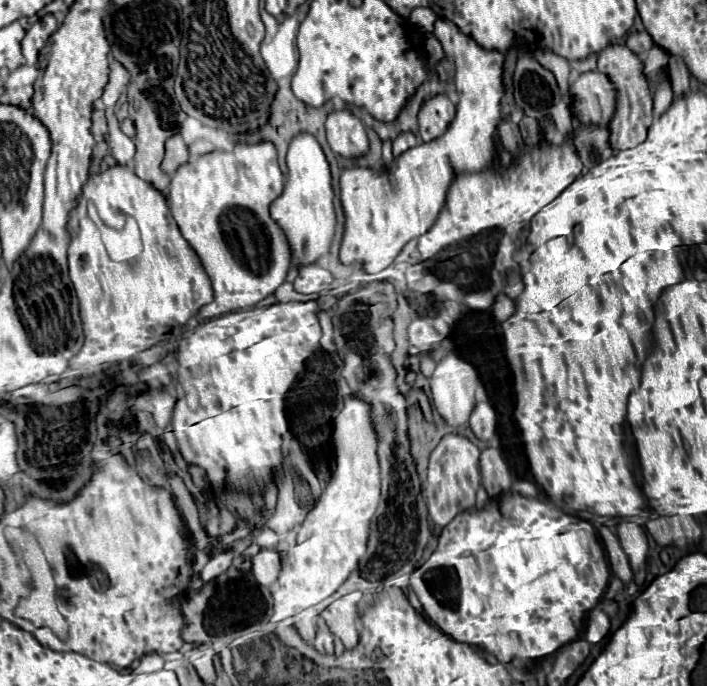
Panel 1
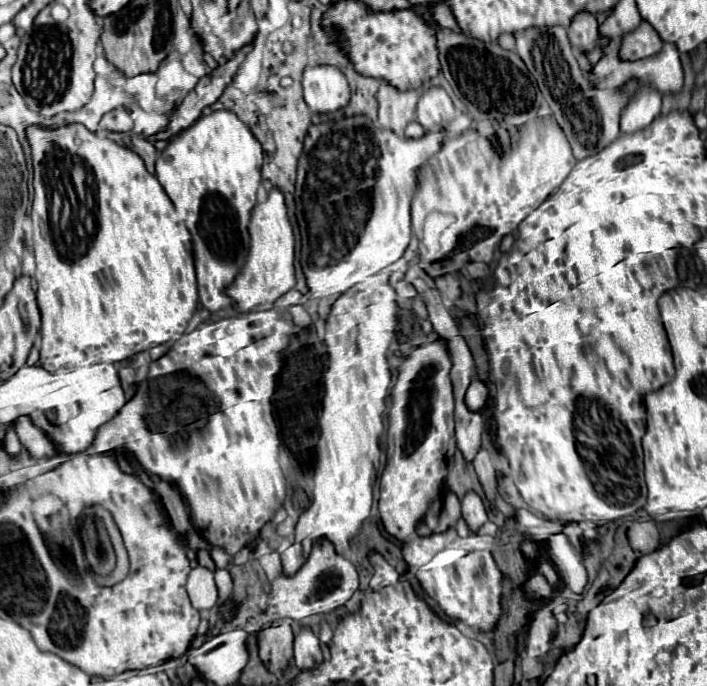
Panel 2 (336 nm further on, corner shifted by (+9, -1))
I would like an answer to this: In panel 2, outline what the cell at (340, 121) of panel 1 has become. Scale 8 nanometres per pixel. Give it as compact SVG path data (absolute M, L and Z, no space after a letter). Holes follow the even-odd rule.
M330 65L306 67L304 79L304 101L312 113L332 113L348 105L350 89L344 75Z

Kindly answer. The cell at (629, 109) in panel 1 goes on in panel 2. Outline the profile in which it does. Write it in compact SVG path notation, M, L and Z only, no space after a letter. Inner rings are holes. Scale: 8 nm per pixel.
M578 13L568 27L568 37L572 47L576 47L582 53L592 51L598 45L600 33L598 33L598 21L590 13Z

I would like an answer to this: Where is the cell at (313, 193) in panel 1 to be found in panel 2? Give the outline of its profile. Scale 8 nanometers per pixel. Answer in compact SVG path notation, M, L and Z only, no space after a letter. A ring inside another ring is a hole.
M274 187L264 203L258 203L252 209L250 221L250 253L244 269L236 281L226 289L226 295L234 299L236 311L254 311L268 309L278 297L290 291L296 285L294 269L294 231L288 219L288 209L284 203L284 193Z

